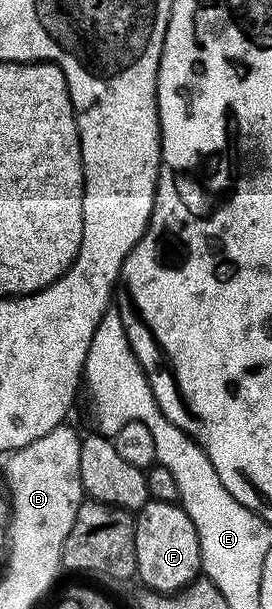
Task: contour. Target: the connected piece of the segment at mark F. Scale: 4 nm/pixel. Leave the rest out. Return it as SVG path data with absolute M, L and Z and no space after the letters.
M155 501L148 503L136 514L133 526L133 552L135 573L145 584L146 590L155 593L179 593L192 581L198 580L202 572L201 548L195 523L180 504L172 501Z

